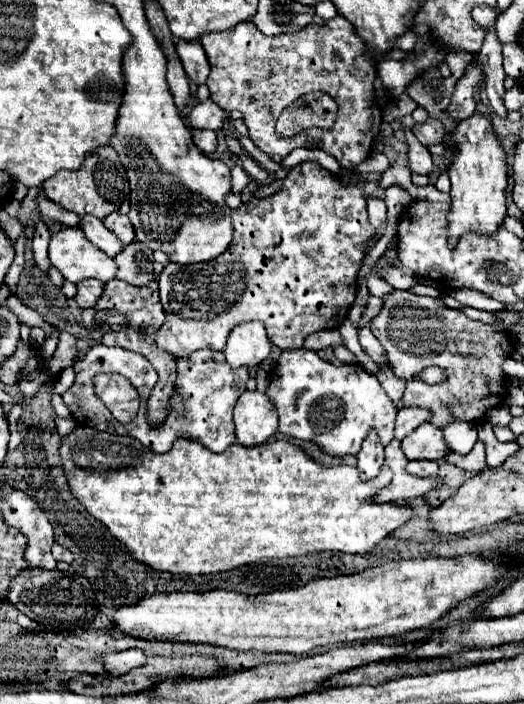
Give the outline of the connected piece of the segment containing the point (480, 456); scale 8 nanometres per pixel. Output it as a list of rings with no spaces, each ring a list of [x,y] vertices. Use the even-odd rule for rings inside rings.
[[[477,442],[469,454],[455,454],[455,452],[451,452],[447,456],[447,460],[451,464],[455,464],[457,468],[461,468],[461,470],[481,472],[481,470],[487,468],[487,462],[485,462],[485,444]]]

